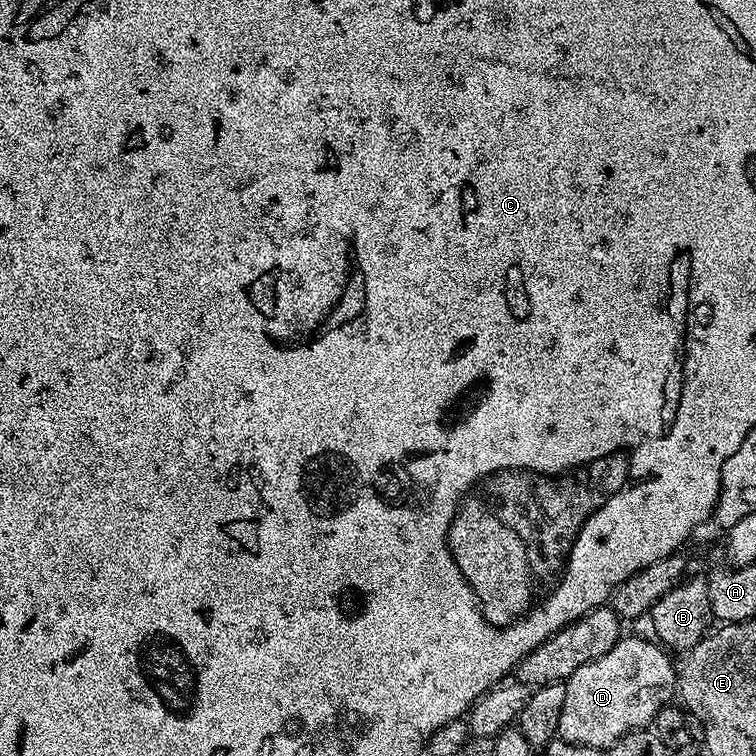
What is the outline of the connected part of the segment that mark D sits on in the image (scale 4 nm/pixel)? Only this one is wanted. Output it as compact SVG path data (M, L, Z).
M632 634L621 638L602 658L578 666L563 683L566 703L562 706L559 739L607 750L628 732L648 728L678 692L678 668L671 658L659 643Z

